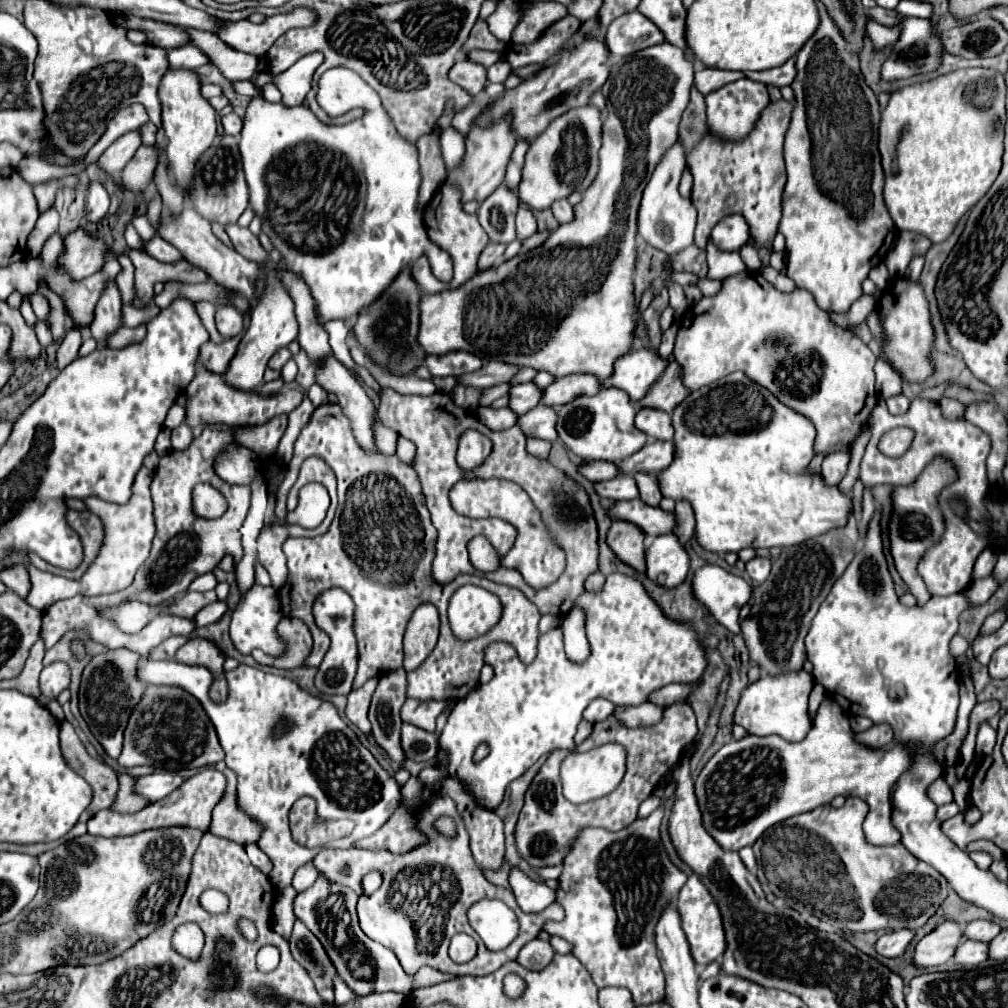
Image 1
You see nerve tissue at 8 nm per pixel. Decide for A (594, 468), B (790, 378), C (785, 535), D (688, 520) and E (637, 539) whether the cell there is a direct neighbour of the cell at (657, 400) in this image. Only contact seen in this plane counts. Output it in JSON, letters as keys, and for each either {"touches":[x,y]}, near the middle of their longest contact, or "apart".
{"A":"apart","B":{"touches":[682,375]},"C":{"touches":[681,402]},"D":"apart","E":"apart"}

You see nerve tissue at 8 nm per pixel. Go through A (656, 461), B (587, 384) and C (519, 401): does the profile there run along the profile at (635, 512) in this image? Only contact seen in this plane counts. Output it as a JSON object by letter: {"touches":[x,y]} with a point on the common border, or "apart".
{"A":"apart","B":"apart","C":"apart"}

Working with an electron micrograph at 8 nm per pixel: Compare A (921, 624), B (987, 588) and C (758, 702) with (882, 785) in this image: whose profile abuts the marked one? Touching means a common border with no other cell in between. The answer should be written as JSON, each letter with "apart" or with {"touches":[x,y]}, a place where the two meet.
{"A":{"touches":[839,705]},"B":"apart","C":{"touches":[781,736]}}

